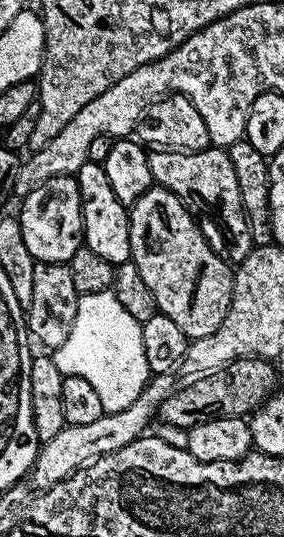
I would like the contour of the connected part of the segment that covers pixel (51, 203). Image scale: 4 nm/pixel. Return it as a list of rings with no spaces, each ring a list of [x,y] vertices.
[[[75,176],[46,179],[46,183],[34,187],[22,198],[21,205],[24,206],[18,212],[18,220],[22,239],[26,239],[26,248],[37,262],[67,263],[84,244],[82,203]]]

